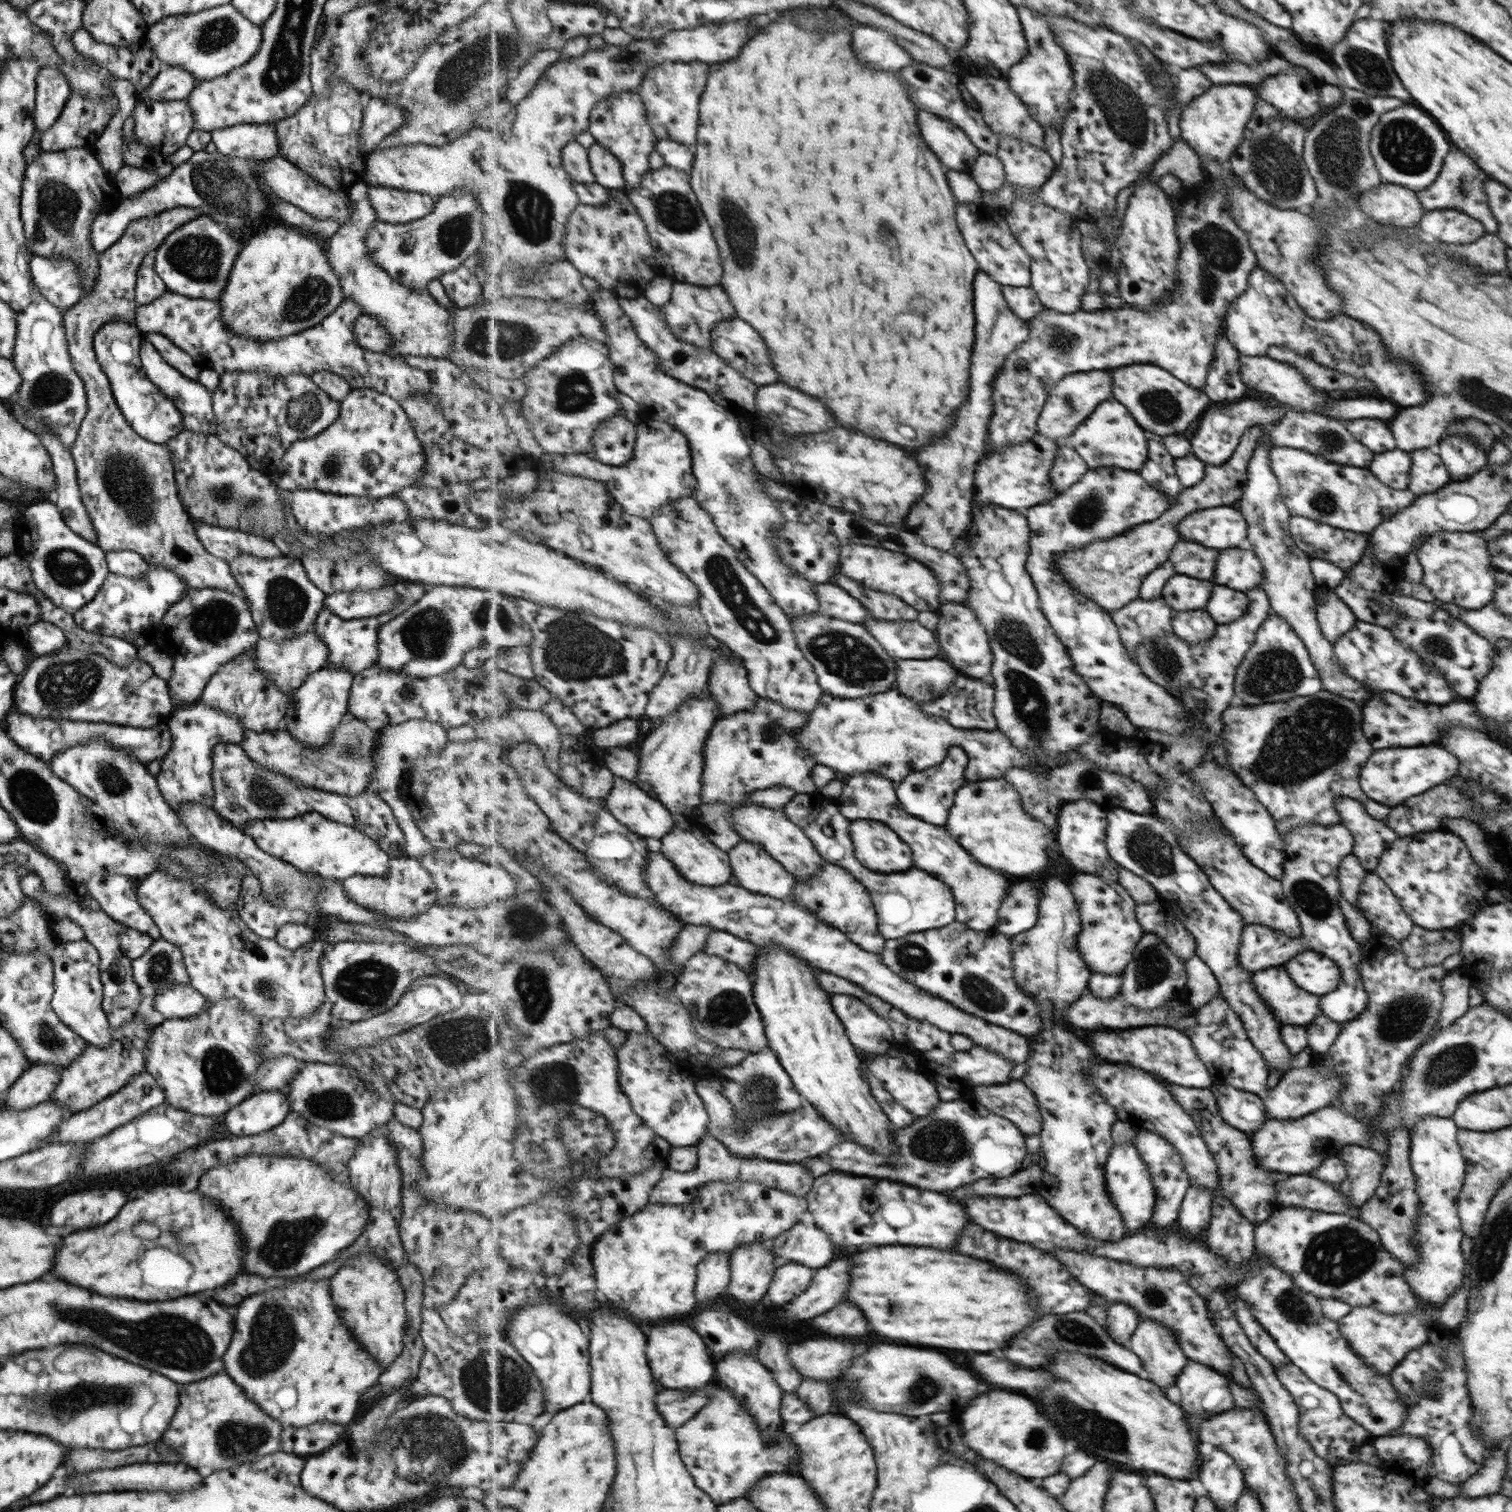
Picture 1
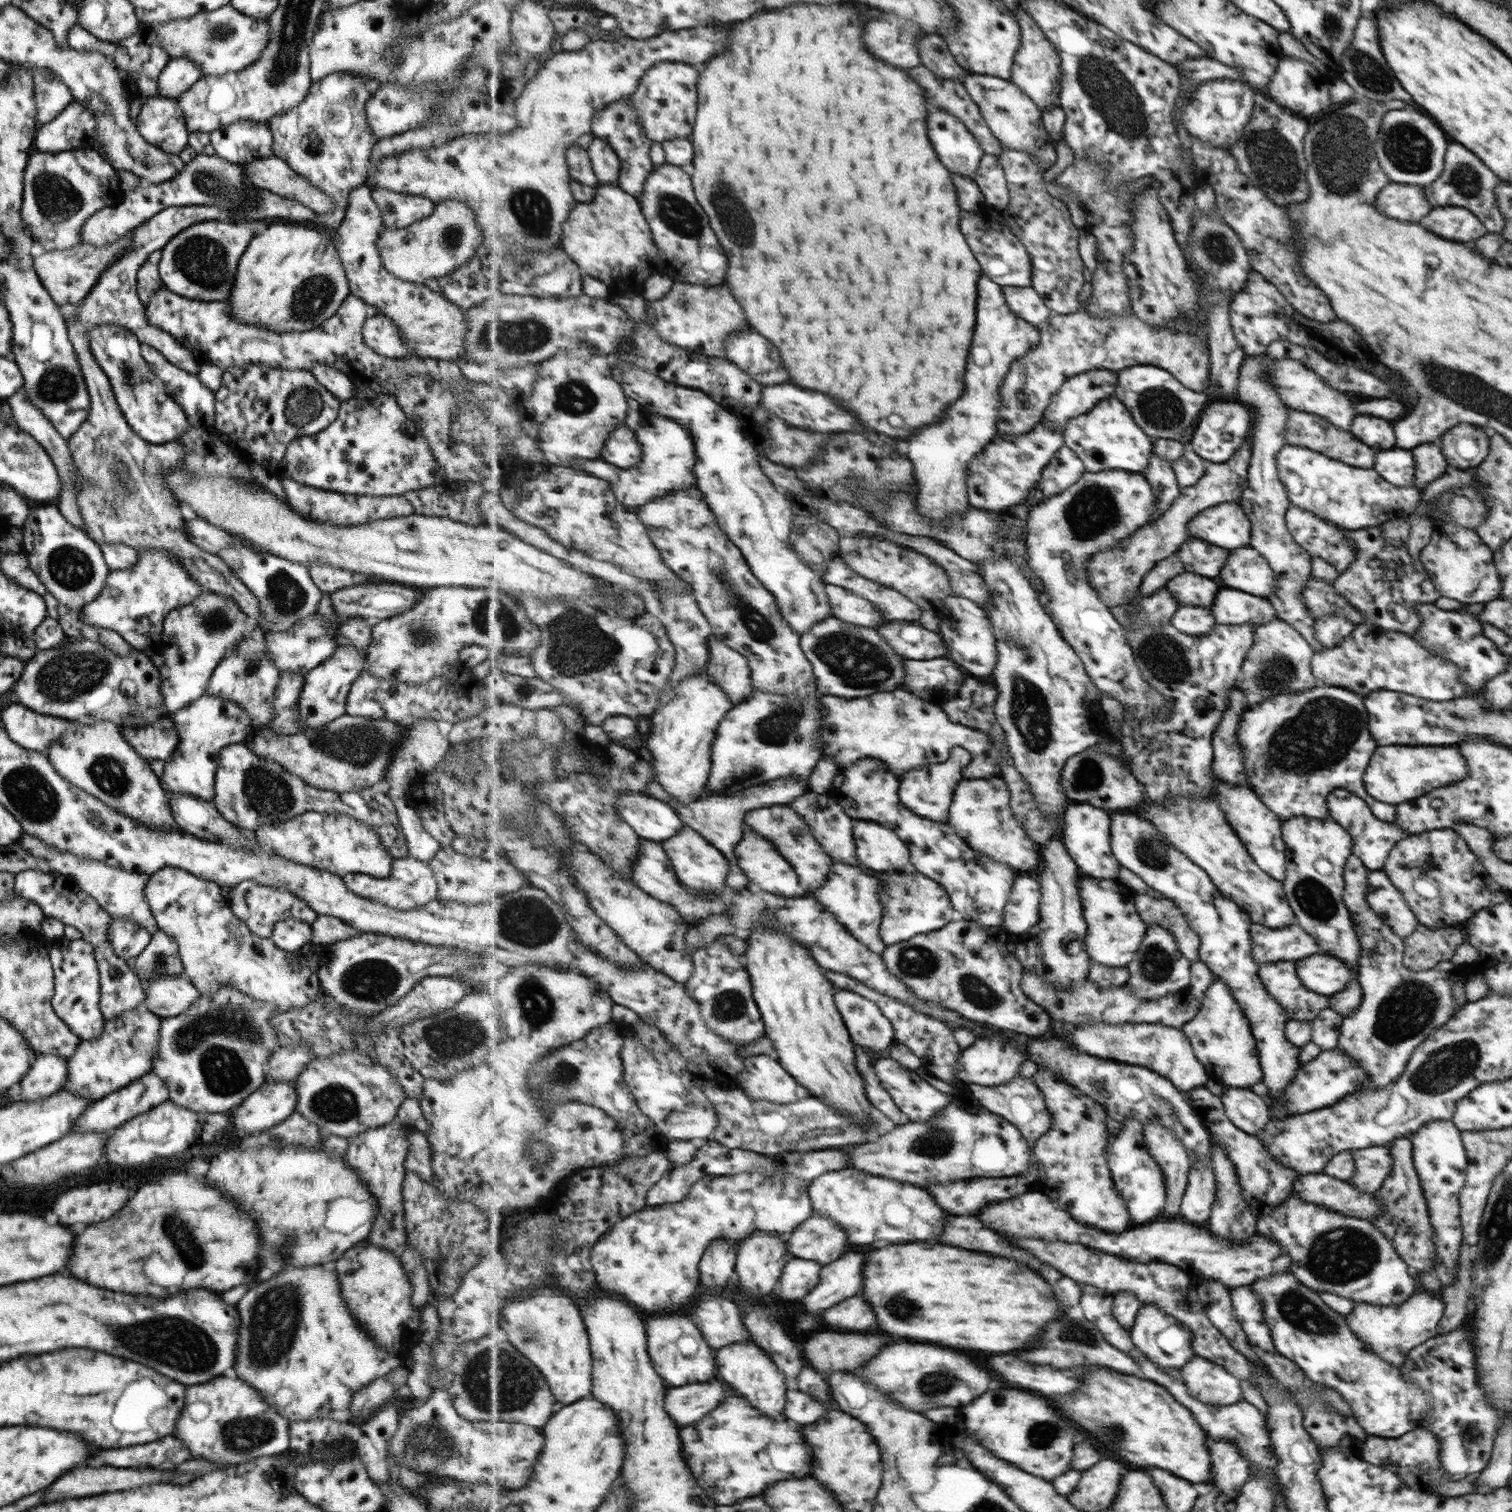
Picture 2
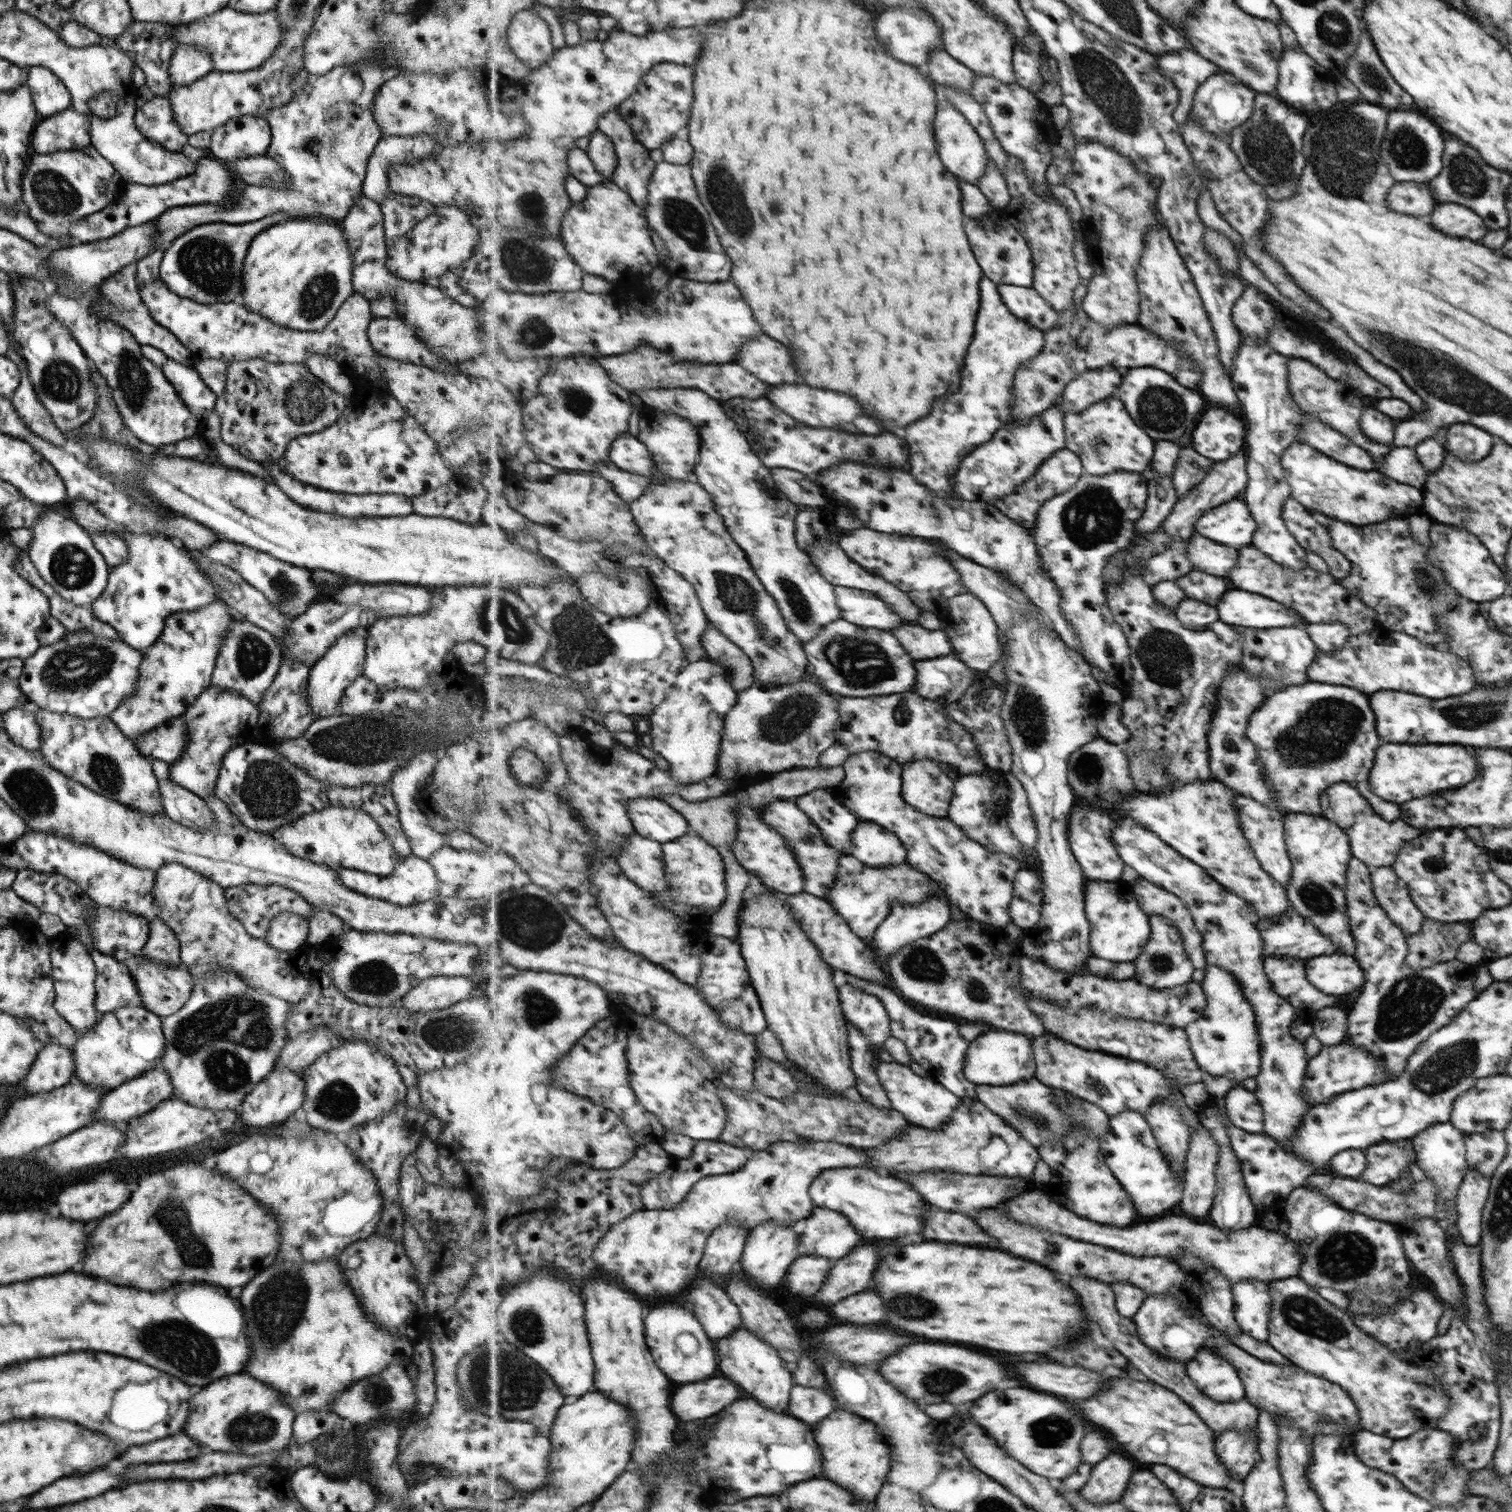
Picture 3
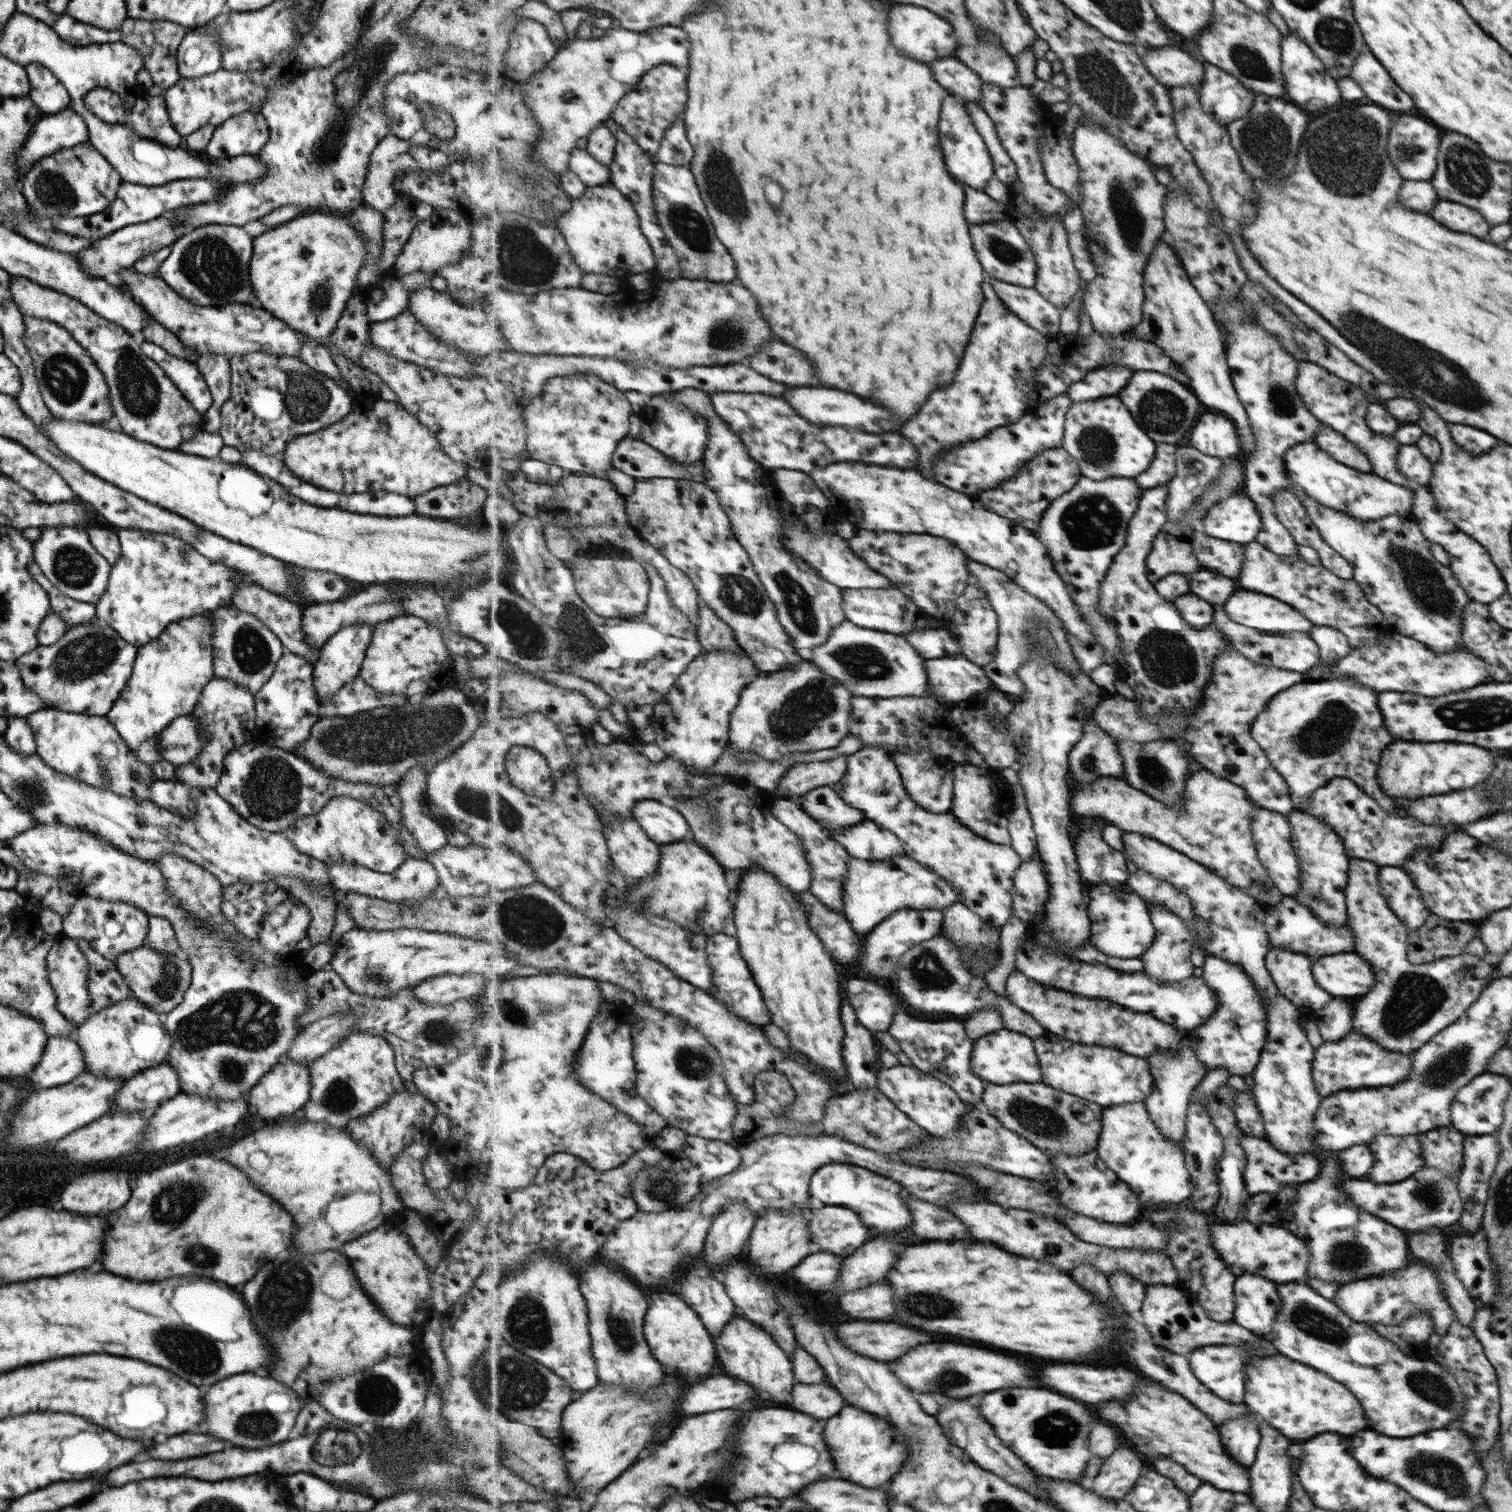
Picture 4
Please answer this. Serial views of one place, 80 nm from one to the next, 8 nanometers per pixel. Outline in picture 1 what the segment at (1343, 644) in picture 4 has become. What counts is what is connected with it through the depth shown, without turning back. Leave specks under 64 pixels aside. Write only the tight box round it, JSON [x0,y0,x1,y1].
[1316,588,1356,643]

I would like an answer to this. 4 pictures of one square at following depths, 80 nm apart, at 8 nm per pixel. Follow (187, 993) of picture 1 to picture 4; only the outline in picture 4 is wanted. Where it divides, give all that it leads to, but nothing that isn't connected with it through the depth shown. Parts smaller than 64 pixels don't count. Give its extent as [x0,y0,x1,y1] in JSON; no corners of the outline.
[113,944,190,1016]

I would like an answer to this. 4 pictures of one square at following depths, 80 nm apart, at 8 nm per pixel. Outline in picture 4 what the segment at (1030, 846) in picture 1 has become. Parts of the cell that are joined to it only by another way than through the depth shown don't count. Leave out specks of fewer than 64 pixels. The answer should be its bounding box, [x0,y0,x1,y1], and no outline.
[952,762,1014,846]

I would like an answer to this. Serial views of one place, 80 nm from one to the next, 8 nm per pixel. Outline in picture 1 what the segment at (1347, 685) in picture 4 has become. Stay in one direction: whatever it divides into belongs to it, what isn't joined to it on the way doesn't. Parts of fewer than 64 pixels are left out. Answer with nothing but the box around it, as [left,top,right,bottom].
[1219,688,1390,845]

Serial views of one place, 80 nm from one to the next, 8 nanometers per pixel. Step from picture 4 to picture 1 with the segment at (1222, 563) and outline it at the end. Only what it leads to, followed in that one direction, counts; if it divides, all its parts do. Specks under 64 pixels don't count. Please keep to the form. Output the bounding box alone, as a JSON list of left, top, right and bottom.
[1169,542,1219,580]

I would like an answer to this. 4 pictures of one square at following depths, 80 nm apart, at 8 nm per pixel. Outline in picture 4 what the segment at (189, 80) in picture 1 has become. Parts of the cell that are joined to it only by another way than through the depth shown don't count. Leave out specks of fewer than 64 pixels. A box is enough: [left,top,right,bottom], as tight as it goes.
[176,32,221,78]

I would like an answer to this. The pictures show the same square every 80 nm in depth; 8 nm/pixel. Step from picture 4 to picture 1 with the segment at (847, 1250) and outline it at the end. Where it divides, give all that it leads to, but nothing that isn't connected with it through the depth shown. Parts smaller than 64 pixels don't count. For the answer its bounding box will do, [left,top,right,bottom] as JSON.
[772,1219,837,1268]

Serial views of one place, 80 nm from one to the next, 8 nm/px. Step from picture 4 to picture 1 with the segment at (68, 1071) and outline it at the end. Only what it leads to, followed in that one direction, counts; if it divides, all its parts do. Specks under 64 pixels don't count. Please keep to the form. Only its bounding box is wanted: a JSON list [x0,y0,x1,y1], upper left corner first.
[4,1064,61,1110]

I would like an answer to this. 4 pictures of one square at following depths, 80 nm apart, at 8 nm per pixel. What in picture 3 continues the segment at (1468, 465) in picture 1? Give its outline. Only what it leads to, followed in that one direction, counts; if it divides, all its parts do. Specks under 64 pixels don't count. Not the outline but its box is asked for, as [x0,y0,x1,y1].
[1441,425,1493,462]

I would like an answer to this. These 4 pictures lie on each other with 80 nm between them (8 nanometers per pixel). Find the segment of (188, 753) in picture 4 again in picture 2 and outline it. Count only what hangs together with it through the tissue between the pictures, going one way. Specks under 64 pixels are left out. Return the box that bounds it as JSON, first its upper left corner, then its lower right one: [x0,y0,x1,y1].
[119,718,178,760]

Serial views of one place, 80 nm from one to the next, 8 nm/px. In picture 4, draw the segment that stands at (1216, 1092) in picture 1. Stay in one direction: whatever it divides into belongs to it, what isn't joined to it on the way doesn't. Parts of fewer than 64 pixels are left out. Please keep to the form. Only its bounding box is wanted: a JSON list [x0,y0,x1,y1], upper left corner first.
[1232,1091,1265,1139]

